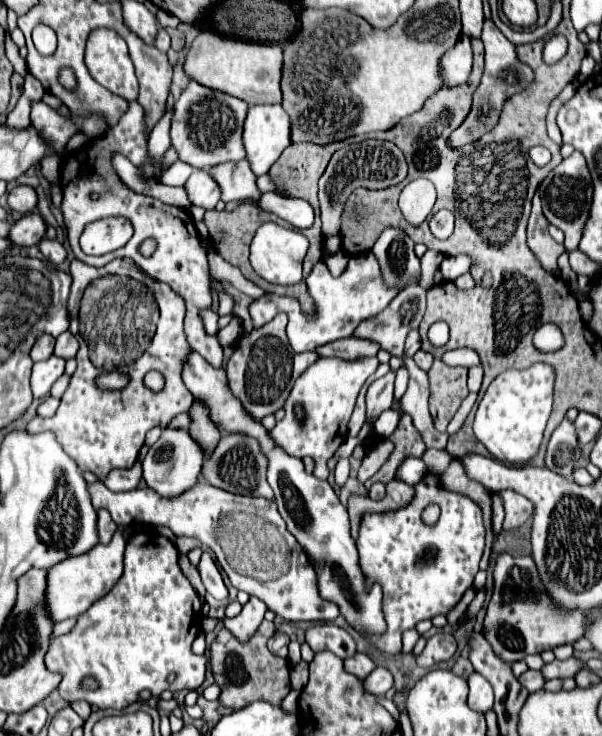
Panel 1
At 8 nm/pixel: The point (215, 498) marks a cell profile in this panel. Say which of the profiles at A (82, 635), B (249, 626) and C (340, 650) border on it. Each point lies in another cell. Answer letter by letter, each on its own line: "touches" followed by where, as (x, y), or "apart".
A: touches (149, 525)
B: touches (261, 600)
C: touches (322, 622)

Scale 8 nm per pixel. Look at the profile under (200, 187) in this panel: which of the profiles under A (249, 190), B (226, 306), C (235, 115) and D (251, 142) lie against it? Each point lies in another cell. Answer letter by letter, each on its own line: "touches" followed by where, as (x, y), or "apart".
A: touches (215, 183)
B: apart
C: touches (202, 169)
D: apart

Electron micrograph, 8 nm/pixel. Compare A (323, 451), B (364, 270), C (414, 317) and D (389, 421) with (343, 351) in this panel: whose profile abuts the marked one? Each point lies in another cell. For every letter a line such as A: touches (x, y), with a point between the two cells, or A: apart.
A: touches (347, 359)
B: touches (333, 341)
C: touches (367, 338)
D: apart

